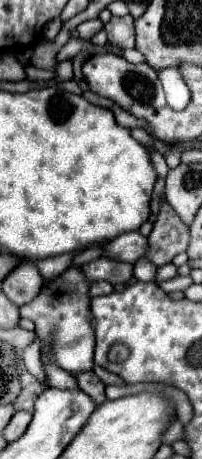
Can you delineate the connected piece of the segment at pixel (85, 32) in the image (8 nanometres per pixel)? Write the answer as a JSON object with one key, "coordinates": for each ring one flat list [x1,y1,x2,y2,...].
{"coordinates":[[97,18,97,20,87,20,87,22,83,22,83,24,77,26,79,36,81,36,83,40,91,40,101,28,103,28,103,22,101,22,99,18]]}

